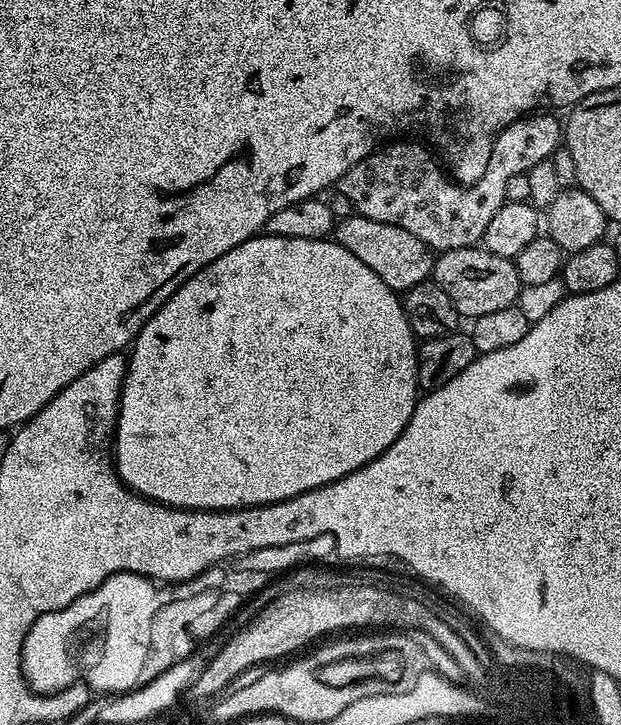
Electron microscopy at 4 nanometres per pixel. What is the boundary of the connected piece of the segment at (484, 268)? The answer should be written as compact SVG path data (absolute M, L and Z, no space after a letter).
M482 246L455 248L439 253L432 266L431 279L442 286L442 290L446 290L452 307L457 308L464 318L494 314L494 310L513 307L519 301L522 287L515 259L490 254Z

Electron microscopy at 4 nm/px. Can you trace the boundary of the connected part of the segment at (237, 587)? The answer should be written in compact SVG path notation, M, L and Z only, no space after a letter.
M228 552L221 560L206 566L204 572L220 572L220 584L204 584L196 592L184 592L183 584L161 583L160 589L168 592L168 600L156 604L156 612L152 612L152 620L148 620L148 641L144 643L144 661L140 663L140 672L136 672L136 680L132 680L132 689L149 684L158 674L170 670L182 658L195 652L205 640L217 635L224 623L231 621L240 605L246 603L256 592L264 587L260 583L260 569L250 569L243 565L256 552Z

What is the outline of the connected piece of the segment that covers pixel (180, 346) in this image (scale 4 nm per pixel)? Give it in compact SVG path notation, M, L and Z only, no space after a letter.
M257 234L250 237L246 242L234 246L234 250L226 250L222 258L214 258L206 266L202 266L178 290L166 298L166 302L152 315L140 328L140 333L136 335L134 347L127 353L128 369L122 382L120 391L120 413L116 415L116 431L114 433L114 463L116 472L131 492L137 492L140 496L145 496L148 500L156 504L165 504L171 508L189 508L192 512L234 512L237 508L253 508L263 504L273 504L294 498L298 494L306 494L315 488L326 486L378 458L388 449L395 440L400 437L402 430L410 422L410 414L414 414L414 406L418 399L418 385L416 383L416 354L418 351L417 337L412 334L412 327L404 313L404 305L401 297L392 291L370 266L364 265L360 259L354 258L350 250L346 250L342 245L337 244L335 239L325 238L323 240L311 240L310 238L282 238L281 236L269 236L267 234Z

